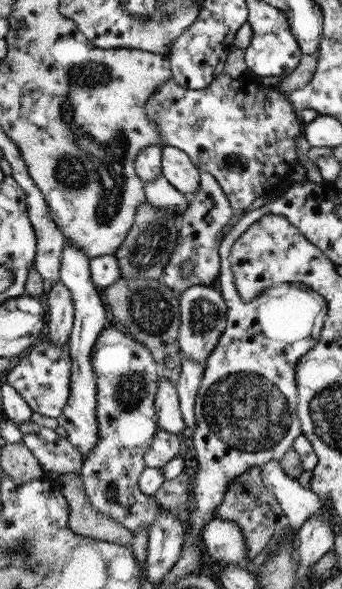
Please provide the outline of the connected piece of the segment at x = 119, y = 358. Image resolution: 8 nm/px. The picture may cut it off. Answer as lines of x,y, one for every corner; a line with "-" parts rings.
116,324
107,326
93,350
93,370
97,375
98,444
90,453
84,453
81,480
90,503
104,515
137,533
142,527
150,528
159,517
161,506
157,499
146,495
140,488
141,474
146,465
145,455
160,430
156,410
157,387
160,385
161,365
153,359
149,348
132,339

